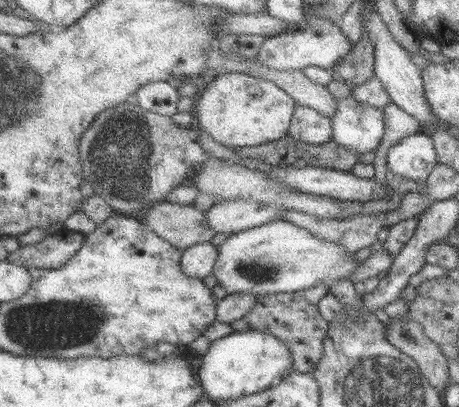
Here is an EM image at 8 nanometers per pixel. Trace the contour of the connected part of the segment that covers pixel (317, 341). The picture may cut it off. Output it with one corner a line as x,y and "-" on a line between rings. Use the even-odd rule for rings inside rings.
302,291
292,293
268,293
264,297
257,296
255,306
247,314
231,324
234,332
247,332
249,330
258,330
259,332
268,332
280,338
291,351
292,365
290,372
310,372
310,370
319,362
321,353
324,352
323,340
327,336
329,322
320,314
320,306
313,305
309,298
305,298

